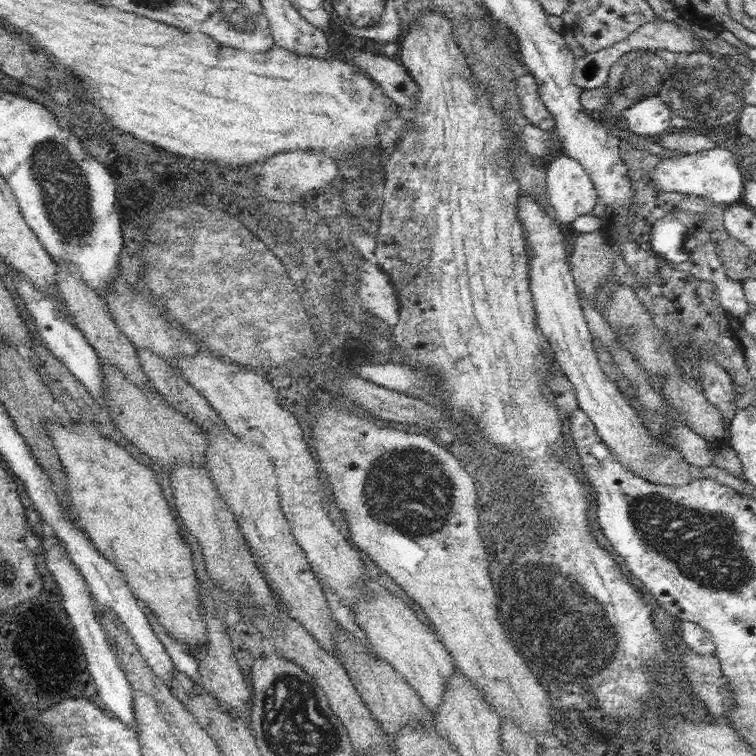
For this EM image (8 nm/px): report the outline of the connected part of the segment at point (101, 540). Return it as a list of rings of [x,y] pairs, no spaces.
[[[46,421],[43,425],[61,460],[70,505],[77,517],[77,527],[87,533],[87,537],[104,557],[114,561],[116,567],[124,573],[124,579],[136,600],[144,602],[165,632],[183,644],[189,654],[205,649],[208,639],[206,623],[199,611],[200,593],[197,588],[200,586],[195,575],[193,552],[168,506],[154,469],[144,465],[140,458],[134,458],[132,453],[123,445],[116,444],[114,439],[104,438],[92,423],[74,421],[67,426],[62,422]]]

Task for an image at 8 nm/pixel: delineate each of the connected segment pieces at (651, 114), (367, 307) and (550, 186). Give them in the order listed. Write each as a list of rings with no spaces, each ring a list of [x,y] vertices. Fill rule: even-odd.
[[[659,96],[650,97],[622,110],[620,118],[626,122],[628,131],[654,139],[666,134],[671,124],[669,106]]]
[[[362,257],[362,272],[358,280],[358,295],[361,310],[376,314],[384,320],[384,326],[396,326],[399,321],[399,301],[389,276],[382,272],[378,264],[374,265]]]
[[[566,154],[549,158],[545,165],[548,199],[556,209],[560,224],[572,226],[578,215],[594,210],[597,190],[584,167]]]

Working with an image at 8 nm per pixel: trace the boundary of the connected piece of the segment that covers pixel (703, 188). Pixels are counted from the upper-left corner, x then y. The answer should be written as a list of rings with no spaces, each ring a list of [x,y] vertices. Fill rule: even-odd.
[[[719,143],[712,148],[695,153],[663,157],[660,164],[654,166],[650,179],[658,187],[658,191],[703,196],[712,200],[717,206],[729,206],[742,198],[746,179],[738,165],[736,152],[729,143]]]

